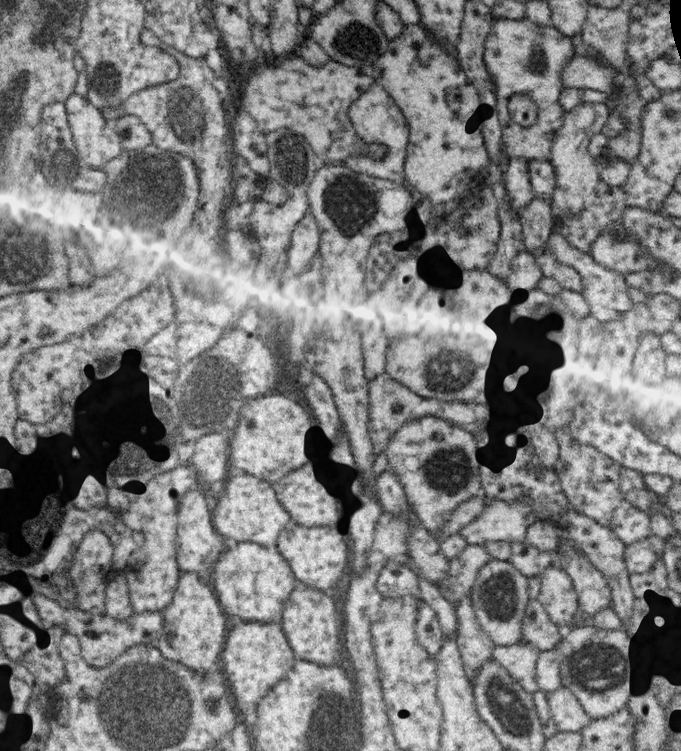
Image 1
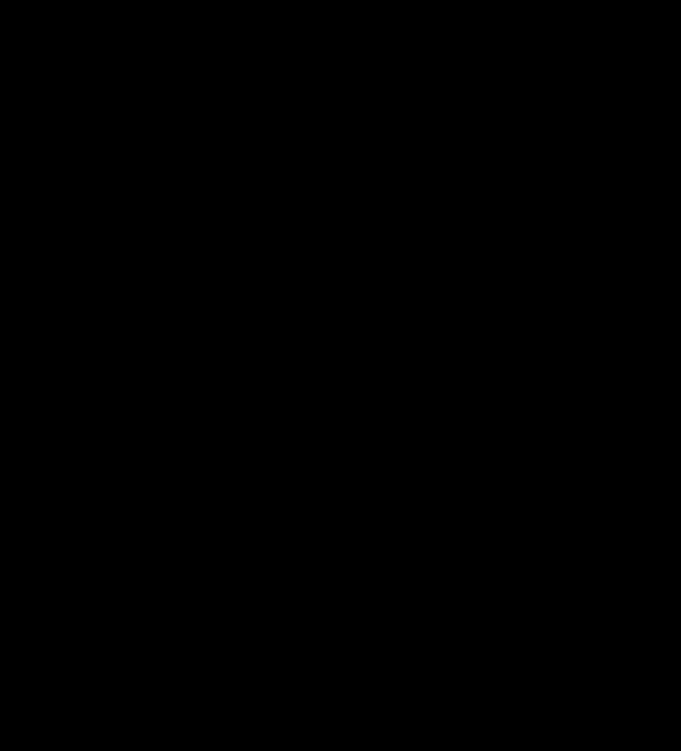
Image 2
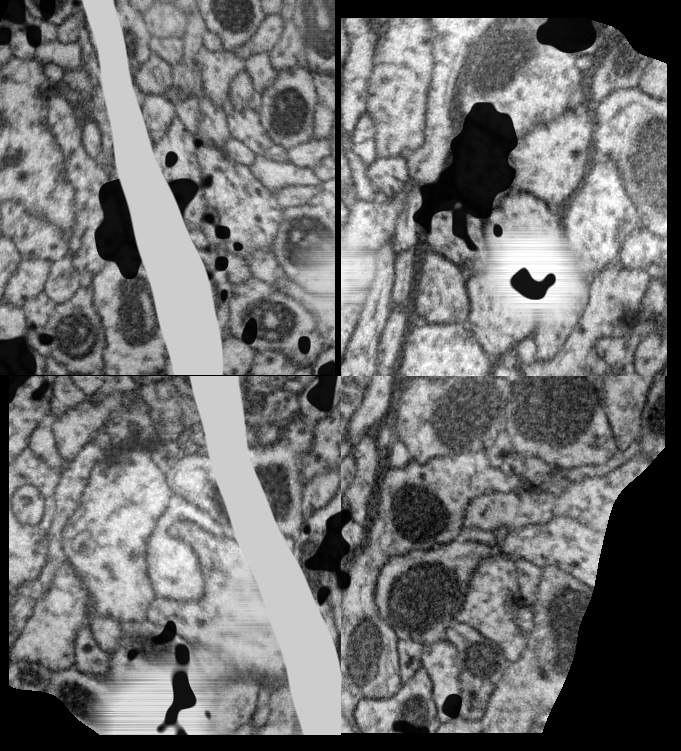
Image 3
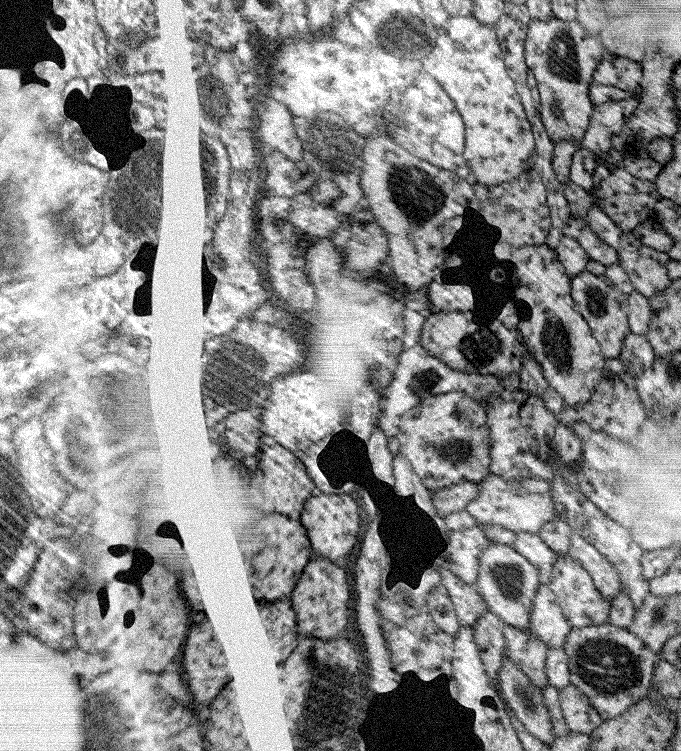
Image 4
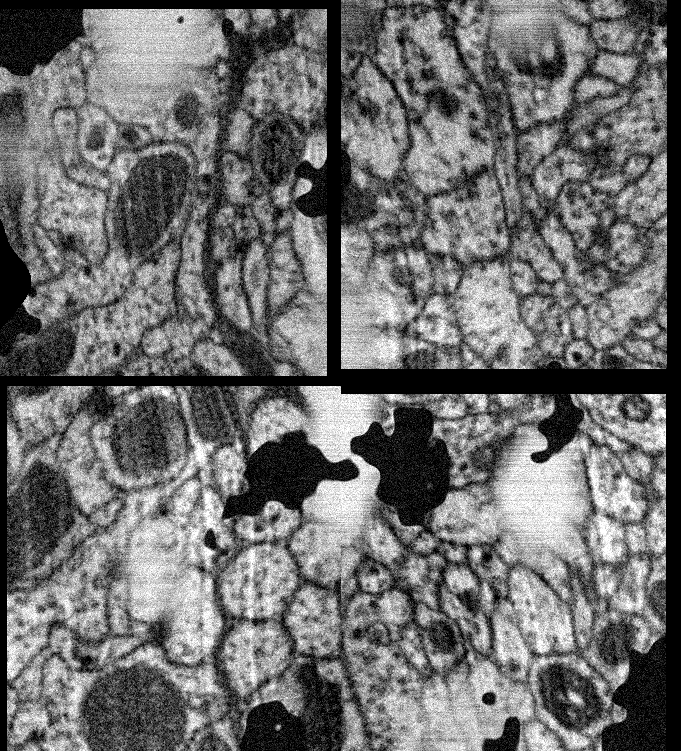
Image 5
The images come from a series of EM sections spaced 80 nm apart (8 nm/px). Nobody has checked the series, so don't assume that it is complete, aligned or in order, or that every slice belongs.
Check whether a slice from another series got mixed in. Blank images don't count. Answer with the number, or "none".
none

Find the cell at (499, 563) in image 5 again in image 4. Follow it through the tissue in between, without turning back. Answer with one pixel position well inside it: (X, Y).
(531, 546)

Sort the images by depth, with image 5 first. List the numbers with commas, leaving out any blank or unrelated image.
5, 4, 1, 3

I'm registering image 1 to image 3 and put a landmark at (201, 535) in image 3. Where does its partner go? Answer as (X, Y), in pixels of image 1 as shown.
(364, 158)

